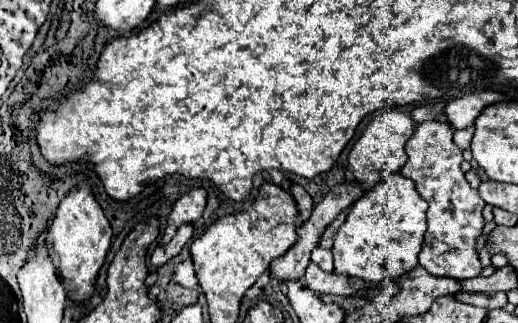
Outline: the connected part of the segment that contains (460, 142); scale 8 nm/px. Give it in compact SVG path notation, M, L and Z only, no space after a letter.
M474 125L462 129L462 131L454 131L454 143L464 151L464 149L470 149L470 141L472 141L472 135L474 135Z

